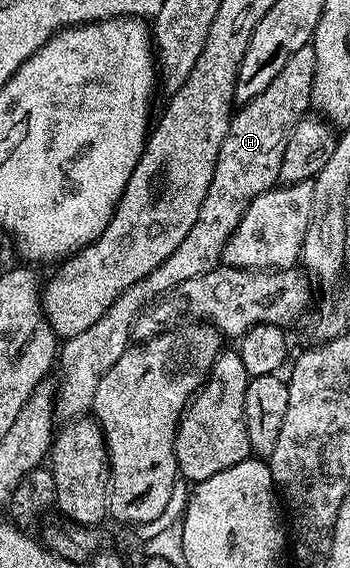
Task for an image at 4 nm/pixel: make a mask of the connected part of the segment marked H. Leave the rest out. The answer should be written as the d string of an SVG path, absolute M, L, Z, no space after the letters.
M313 43L300 46L300 50L296 50L296 54L292 54L292 58L288 58L288 62L284 62L284 70L280 70L280 74L276 74L276 78L272 78L272 86L268 86L268 90L264 90L264 94L260 94L241 105L231 115L228 134L224 138L224 146L220 146L220 158L216 158L216 170L212 174L208 194L204 194L200 214L196 214L196 222L192 225L192 230L188 230L188 236L150 274L132 286L128 286L128 290L124 290L124 294L120 294L112 302L112 306L108 306L108 310L98 322L88 326L88 330L84 330L84 334L71 336L61 345L60 368L62 364L62 377L56 380L56 412L61 419L63 416L63 421L69 422L75 418L85 417L93 409L96 386L100 386L100 378L104 378L104 374L113 366L116 358L120 358L120 354L124 354L130 347L132 343L131 328L144 309L153 305L163 294L173 291L178 284L184 283L188 278L196 278L197 275L218 267L228 238L236 230L240 218L244 218L244 210L248 210L248 206L257 196L264 194L279 183L280 162L284 158L284 146L288 142L288 134L297 120L303 119L311 107L310 95L312 94L315 70L316 54Z

